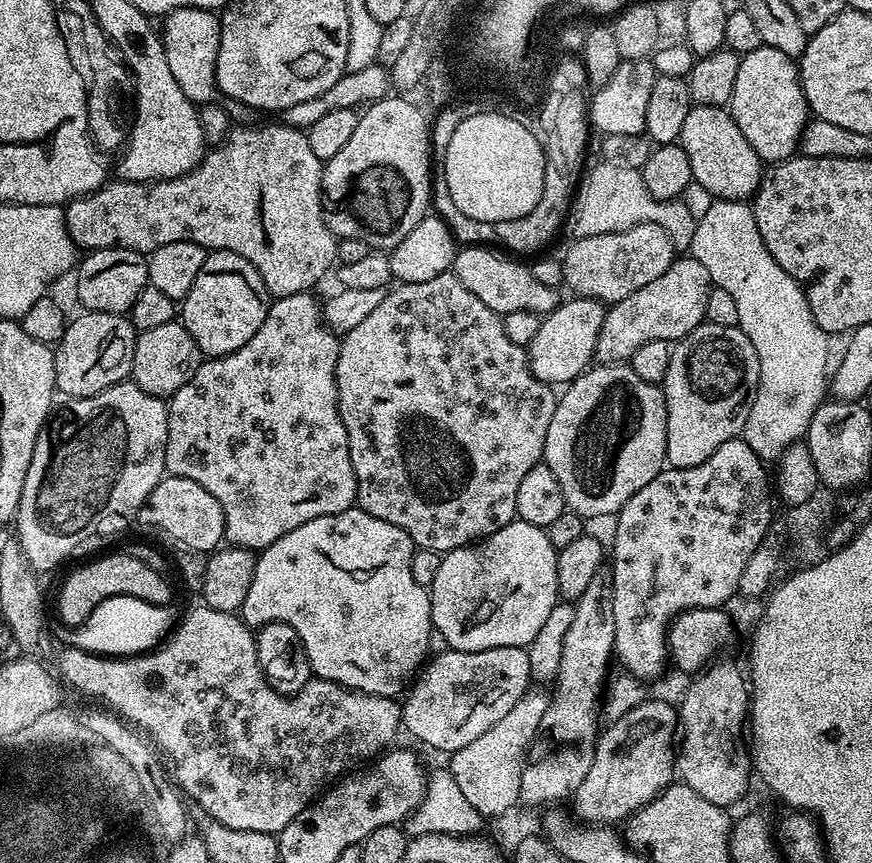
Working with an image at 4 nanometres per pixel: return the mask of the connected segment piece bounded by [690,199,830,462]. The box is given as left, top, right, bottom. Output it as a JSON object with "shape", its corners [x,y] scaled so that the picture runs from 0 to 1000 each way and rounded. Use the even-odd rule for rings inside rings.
{"shape":[[[822,231],[815,235],[807,247],[802,247],[791,294],[805,304],[805,308],[810,308],[810,317],[814,317],[820,333],[835,337],[842,344],[846,355],[846,378],[856,392],[860,392],[869,410],[872,445],[867,448],[851,508],[873,533],[890,535],[908,514],[925,506],[929,484],[933,484],[938,470],[947,462],[945,453],[952,443],[952,435],[947,431],[947,396],[951,386],[945,385],[938,373],[933,373],[933,364],[929,364],[920,330],[906,317],[901,317],[901,313],[888,304],[888,294],[878,290],[878,280],[874,280],[874,271],[869,271],[869,257],[865,257],[861,235]]]}

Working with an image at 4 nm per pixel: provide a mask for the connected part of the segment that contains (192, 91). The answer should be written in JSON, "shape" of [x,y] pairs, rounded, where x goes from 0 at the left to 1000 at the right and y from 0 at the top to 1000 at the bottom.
{"shape":[[[205,9],[187,20],[186,45],[190,73],[200,86],[209,109],[226,123],[242,121],[249,115],[248,68],[252,48],[252,19],[231,9]]]}

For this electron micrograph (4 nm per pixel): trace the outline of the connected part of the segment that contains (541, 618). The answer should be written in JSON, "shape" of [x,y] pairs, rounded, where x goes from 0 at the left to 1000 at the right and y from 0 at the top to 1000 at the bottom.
{"shape":[[[593,600],[555,626],[508,641],[493,683],[497,729],[507,732],[521,754],[548,756],[578,747],[604,749],[640,699],[639,638],[625,613]]]}

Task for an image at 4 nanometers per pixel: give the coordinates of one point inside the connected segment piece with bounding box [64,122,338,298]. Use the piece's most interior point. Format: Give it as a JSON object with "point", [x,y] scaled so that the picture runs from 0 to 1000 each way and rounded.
{"point":[296,224]}

